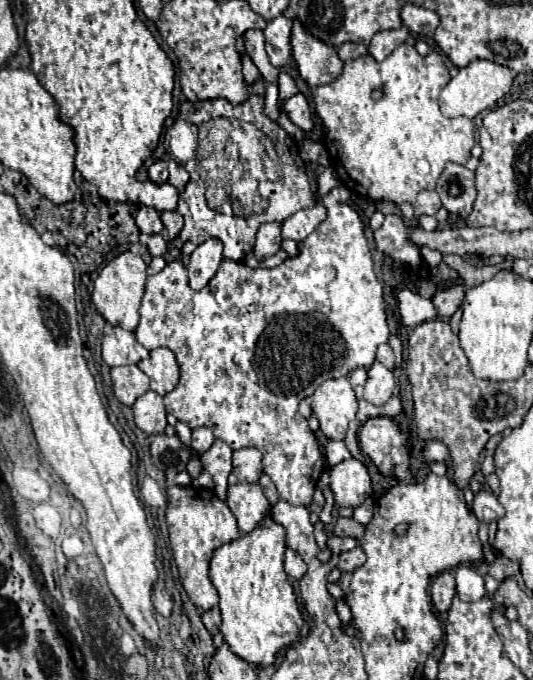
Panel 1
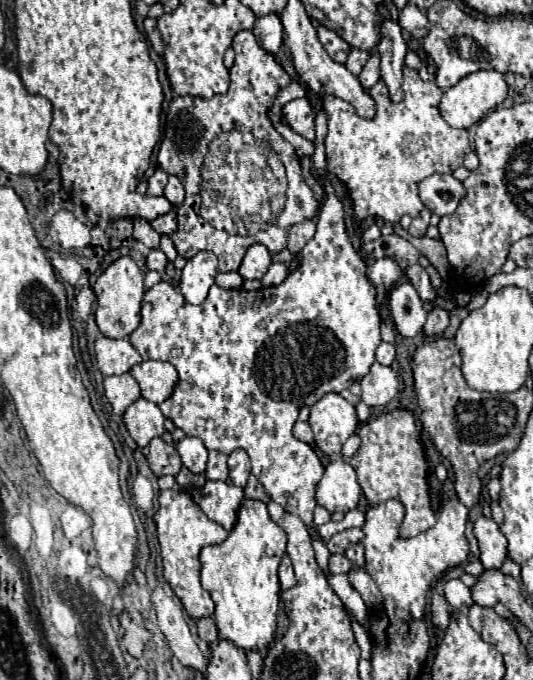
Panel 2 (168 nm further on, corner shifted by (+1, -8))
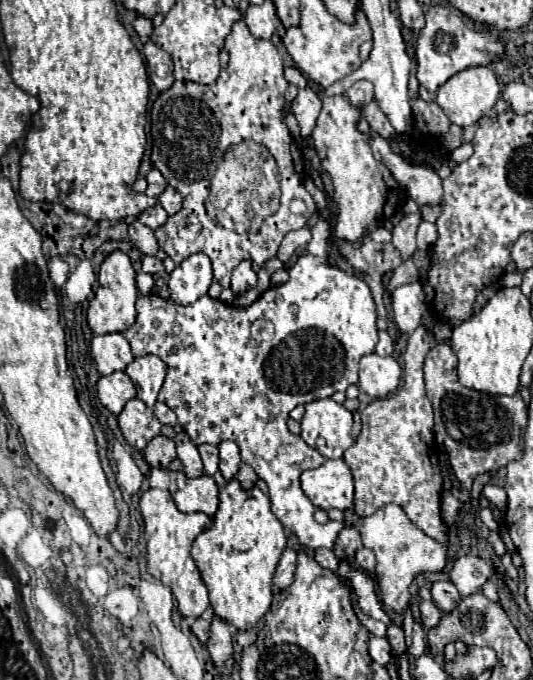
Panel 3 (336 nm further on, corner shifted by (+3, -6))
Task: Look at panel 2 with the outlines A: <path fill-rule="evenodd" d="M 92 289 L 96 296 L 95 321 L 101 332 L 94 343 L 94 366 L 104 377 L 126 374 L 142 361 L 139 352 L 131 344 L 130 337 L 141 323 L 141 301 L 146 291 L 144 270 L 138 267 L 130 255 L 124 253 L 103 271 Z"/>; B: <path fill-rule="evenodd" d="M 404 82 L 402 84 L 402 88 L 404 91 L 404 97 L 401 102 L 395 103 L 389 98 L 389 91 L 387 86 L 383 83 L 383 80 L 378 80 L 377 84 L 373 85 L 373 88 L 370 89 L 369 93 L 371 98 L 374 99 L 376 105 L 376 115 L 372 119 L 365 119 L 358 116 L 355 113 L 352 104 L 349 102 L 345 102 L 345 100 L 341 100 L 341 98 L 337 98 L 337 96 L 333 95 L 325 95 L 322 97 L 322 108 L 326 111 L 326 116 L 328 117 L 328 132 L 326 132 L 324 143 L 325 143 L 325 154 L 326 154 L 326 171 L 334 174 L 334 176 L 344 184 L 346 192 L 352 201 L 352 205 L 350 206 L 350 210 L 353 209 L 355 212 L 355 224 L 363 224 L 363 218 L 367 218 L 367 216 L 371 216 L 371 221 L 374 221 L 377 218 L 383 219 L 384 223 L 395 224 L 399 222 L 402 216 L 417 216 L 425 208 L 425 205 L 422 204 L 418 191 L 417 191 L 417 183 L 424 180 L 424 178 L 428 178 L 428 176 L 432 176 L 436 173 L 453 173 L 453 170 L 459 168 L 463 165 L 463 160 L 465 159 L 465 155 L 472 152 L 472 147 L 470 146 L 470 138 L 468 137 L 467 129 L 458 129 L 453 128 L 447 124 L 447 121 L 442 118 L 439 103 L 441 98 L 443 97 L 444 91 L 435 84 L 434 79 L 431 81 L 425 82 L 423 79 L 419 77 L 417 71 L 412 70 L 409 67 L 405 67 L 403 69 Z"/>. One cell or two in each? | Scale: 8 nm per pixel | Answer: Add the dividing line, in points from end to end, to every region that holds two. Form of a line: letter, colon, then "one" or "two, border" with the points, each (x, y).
A: two, border (101, 335), (115, 338), (129, 339)
B: one

